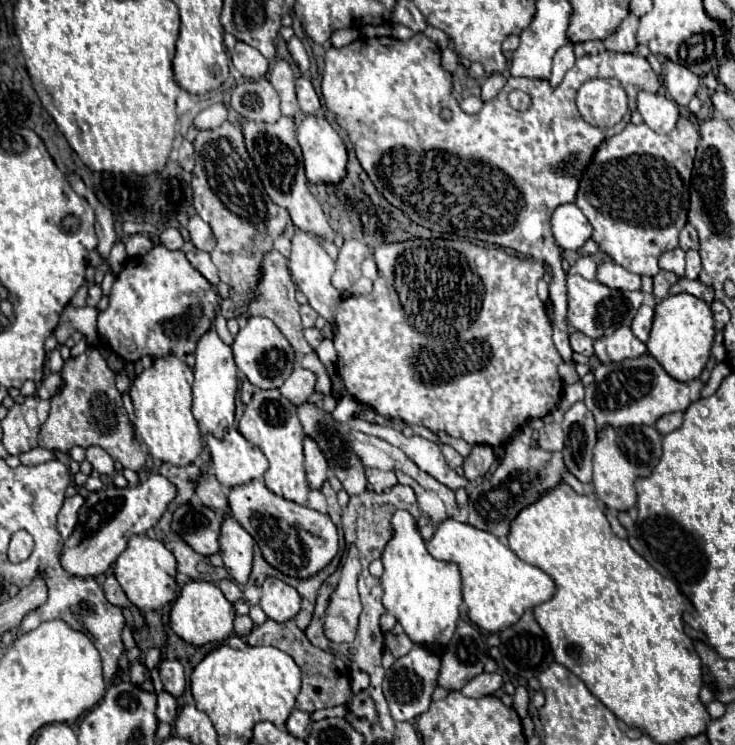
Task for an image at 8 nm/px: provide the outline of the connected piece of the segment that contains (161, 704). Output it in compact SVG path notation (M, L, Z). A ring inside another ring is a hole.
M165 690L157 692L157 718L159 718L159 722L173 724L175 716L177 716L177 700Z

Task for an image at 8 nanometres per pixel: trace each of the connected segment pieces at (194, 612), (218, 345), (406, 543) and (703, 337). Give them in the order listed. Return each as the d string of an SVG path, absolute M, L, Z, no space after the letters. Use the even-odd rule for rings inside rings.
M193 580L185 584L169 612L171 630L193 646L203 646L207 642L221 642L229 638L233 634L233 620L235 620L233 604L223 596L223 592L215 584L205 580Z
M211 328L199 340L195 348L195 380L193 380L193 416L199 422L203 434L211 432L221 438L223 430L233 424L235 418L235 394L237 394L237 366L231 356L231 346L227 346L217 332Z
M397 510L391 524L393 538L383 552L383 606L397 618L405 634L415 644L425 646L433 654L441 654L441 648L449 644L457 628L459 604L463 602L459 568L453 562L439 562L427 552L425 542L417 530L417 522L409 512Z
M683 292L667 296L655 306L655 320L647 340L647 350L659 360L659 364L667 370L669 376L673 376L679 382L691 382L699 378L711 356L713 336L715 322L709 304Z

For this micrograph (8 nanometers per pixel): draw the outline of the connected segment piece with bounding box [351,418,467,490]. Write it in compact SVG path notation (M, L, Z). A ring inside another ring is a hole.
M359 418L351 420L353 430L359 430L363 434L373 434L377 438L387 440L389 444L401 448L423 472L431 474L435 480L439 480L441 484L445 484L451 490L457 490L461 486L467 486L467 480L461 478L455 470L451 470L441 454L441 448L437 442L425 440L417 434L413 436L403 436L399 430L395 430L393 426L379 426L379 424L371 424Z

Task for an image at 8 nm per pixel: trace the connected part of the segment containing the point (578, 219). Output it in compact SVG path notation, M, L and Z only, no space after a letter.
M561 204L551 216L553 236L559 248L579 250L591 238L591 224L575 204Z

